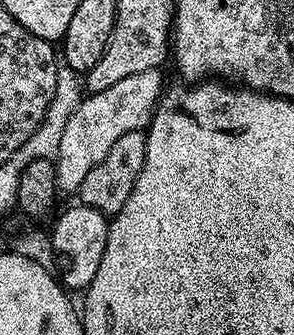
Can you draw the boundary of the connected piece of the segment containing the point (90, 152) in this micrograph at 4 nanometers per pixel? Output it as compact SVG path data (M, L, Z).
M162 69L137 72L137 76L125 76L125 80L105 88L105 92L88 93L82 99L80 106L65 124L59 152L53 158L55 182L64 195L74 195L79 191L81 180L85 180L85 176L89 176L89 172L93 172L93 168L105 160L109 148L113 148L113 140L125 136L125 132L146 131L163 97L163 73Z

